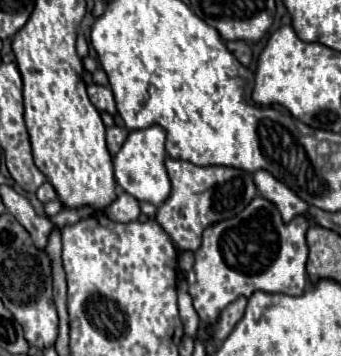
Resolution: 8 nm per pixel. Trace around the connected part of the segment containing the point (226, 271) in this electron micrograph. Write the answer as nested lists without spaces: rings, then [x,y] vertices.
[[[256,196],[238,216],[224,220],[216,226],[210,226],[204,230],[202,236],[202,246],[194,252],[196,262],[194,268],[186,274],[188,282],[188,294],[192,296],[194,308],[200,316],[200,324],[216,324],[220,318],[220,312],[232,304],[240,296],[252,296],[252,292],[268,292],[268,294],[288,294],[288,296],[302,296],[306,288],[306,258],[308,258],[308,248],[306,248],[306,230],[308,230],[308,218],[306,216],[296,216],[290,224],[284,224],[276,206],[262,196]]]

